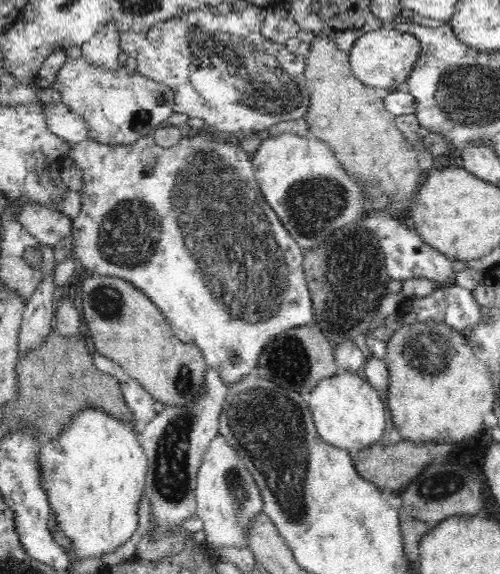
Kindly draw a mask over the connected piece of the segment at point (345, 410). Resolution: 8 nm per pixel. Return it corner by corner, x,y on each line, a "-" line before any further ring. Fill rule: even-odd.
338,371
332,377
316,383
306,397
320,437
334,447
364,451
389,431
390,411
386,401
362,373

